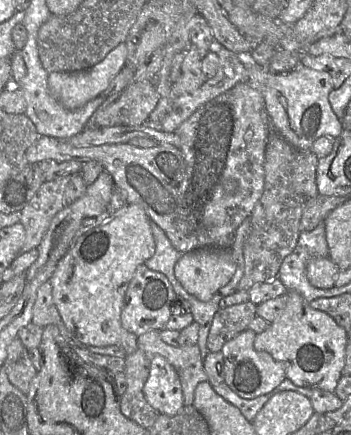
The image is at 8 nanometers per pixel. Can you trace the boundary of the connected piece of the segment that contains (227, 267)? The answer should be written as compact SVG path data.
M206 247L184 253L175 264L174 274L189 294L206 302L231 280L236 268L237 264L230 249Z

